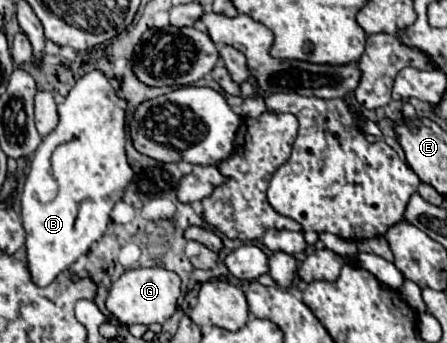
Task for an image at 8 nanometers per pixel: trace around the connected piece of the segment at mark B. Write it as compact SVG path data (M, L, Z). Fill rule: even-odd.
M88 72L74 84L66 100L58 106L60 122L56 130L40 142L30 160L30 172L20 194L20 216L26 232L28 270L36 286L48 286L54 282L60 272L68 270L82 254L90 250L94 242L102 238L110 224L112 206L122 198L124 188L134 174L126 162L124 150L124 106L126 102L112 90L102 72Z

